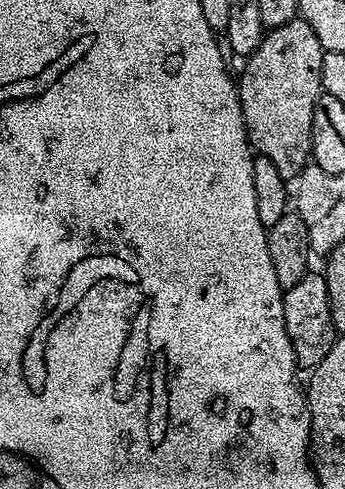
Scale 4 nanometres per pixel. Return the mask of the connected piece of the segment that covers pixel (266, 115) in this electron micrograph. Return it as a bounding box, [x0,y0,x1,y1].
[238,17,325,181]

